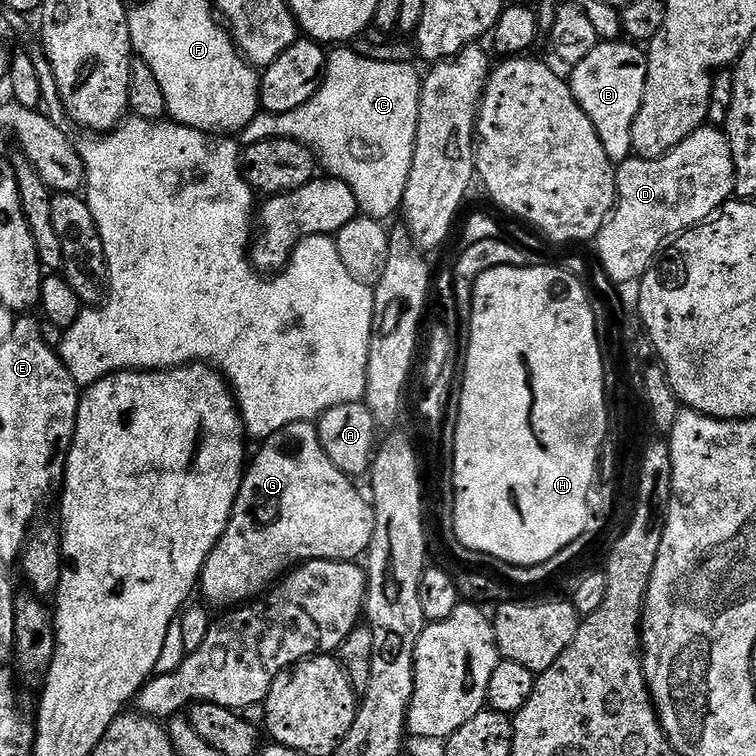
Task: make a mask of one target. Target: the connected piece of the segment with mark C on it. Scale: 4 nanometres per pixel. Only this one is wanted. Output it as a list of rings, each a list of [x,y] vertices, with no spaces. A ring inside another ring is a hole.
[[[336,50],[330,56],[330,71],[323,77],[321,86],[318,91],[314,93],[306,102],[302,102],[302,106],[298,106],[292,111],[288,111],[286,114],[276,114],[272,112],[260,111],[251,120],[251,122],[245,127],[240,136],[241,141],[245,145],[257,144],[258,142],[274,139],[289,139],[297,141],[304,145],[305,148],[315,150],[324,155],[324,164],[322,160],[322,168],[325,168],[327,175],[332,178],[339,177],[339,179],[345,180],[346,183],[352,187],[352,193],[356,195],[357,209],[365,217],[372,217],[373,220],[379,222],[386,221],[387,216],[392,216],[401,211],[404,203],[404,191],[406,190],[406,182],[410,178],[410,170],[414,166],[414,146],[416,145],[416,139],[418,138],[418,122],[420,121],[420,90],[422,87],[421,73],[416,73],[411,68],[411,63],[405,62],[403,64],[395,64],[389,60],[383,58],[377,58],[377,60],[367,60],[364,56],[355,56],[352,52],[340,52],[344,50]]]

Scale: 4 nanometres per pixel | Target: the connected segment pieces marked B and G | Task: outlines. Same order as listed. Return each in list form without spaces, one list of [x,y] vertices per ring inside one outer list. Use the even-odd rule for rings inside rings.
[[[636,42],[623,43],[597,43],[596,48],[586,54],[586,58],[575,61],[573,68],[576,69],[570,75],[574,98],[582,106],[586,118],[590,118],[602,142],[602,150],[606,150],[609,160],[613,162],[627,160],[633,155],[632,127],[642,106],[642,94],[648,73],[645,49]]]
[[[299,420],[297,424],[278,430],[268,437],[263,441],[261,448],[264,449],[253,458],[252,465],[250,460],[243,473],[236,504],[232,507],[232,516],[228,520],[232,528],[227,525],[225,532],[228,536],[221,534],[220,541],[217,542],[220,548],[256,548],[256,572],[252,572],[252,552],[232,552],[232,556],[248,556],[248,560],[232,560],[228,552],[211,552],[204,563],[204,571],[200,573],[198,588],[199,591],[204,591],[205,598],[212,604],[243,605],[259,597],[269,585],[279,581],[297,562],[352,562],[363,557],[371,546],[371,538],[375,533],[373,505],[366,499],[365,493],[363,496],[352,485],[355,484],[353,477],[338,470],[338,466],[330,462],[315,423]],[[244,564],[248,564],[248,572],[224,572],[224,568],[244,568]]]

